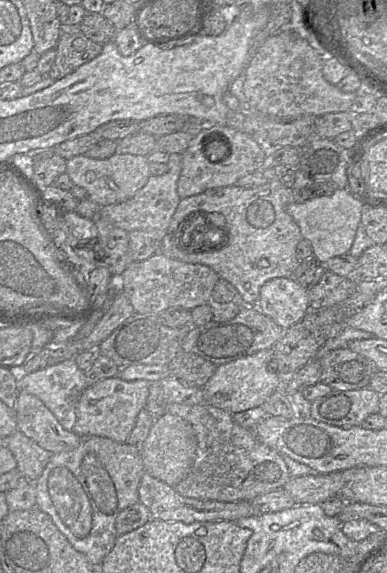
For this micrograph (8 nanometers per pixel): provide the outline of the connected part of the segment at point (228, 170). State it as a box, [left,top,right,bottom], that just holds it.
[178,124,269,199]

